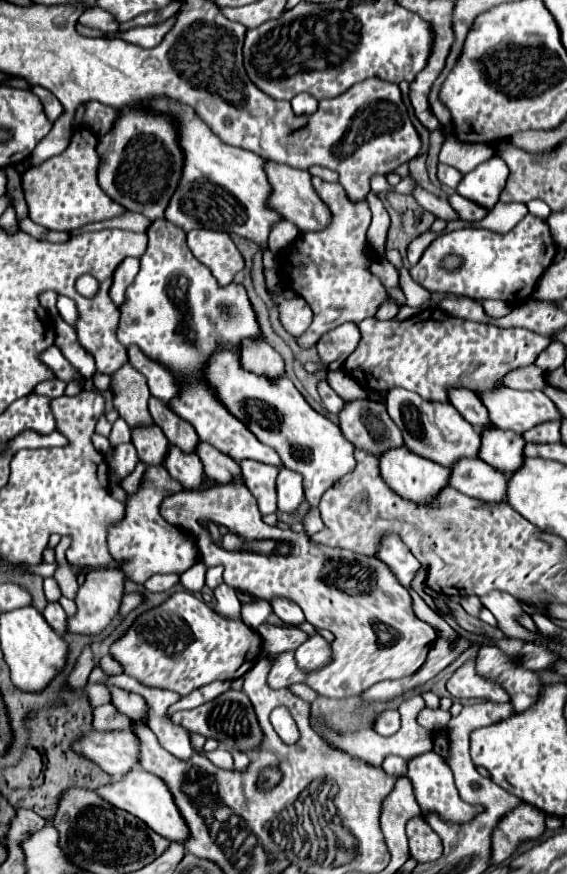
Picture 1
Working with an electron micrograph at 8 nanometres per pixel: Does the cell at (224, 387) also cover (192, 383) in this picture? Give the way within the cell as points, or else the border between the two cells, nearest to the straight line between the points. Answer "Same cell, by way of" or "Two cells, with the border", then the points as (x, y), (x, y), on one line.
Two cells, with the border (211, 358), (206, 367), (203, 367), (202, 378), (208, 382), (208, 386), (215, 392), (215, 397), (219, 399), (231, 414)

